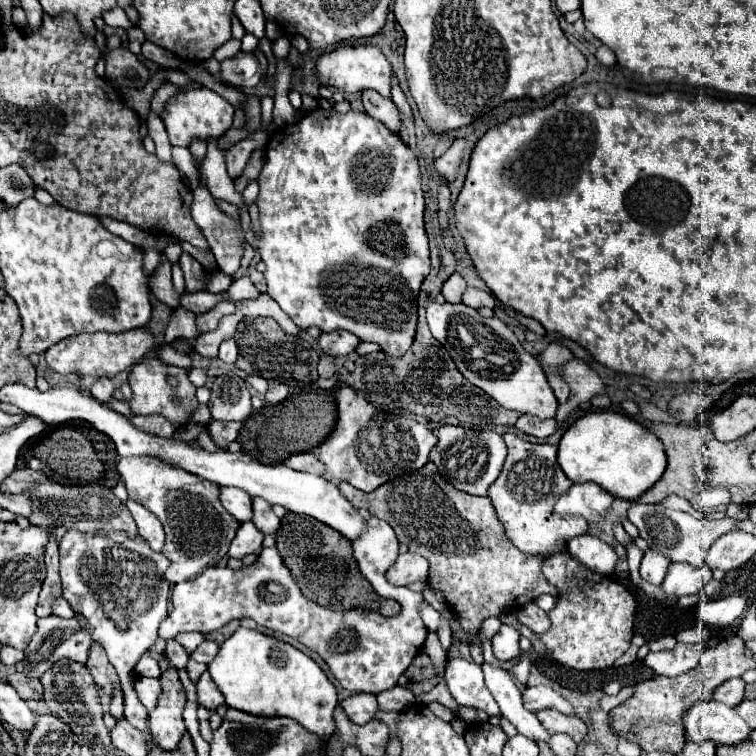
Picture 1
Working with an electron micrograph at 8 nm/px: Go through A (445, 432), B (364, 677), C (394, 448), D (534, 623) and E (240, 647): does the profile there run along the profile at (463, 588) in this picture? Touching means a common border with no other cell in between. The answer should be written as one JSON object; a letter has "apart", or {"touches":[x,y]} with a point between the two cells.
{"A":{"touches":[452,484]},"B":{"touches":[389,526]},"C":{"touches":[383,483]},"D":{"touches":[524,606]},"E":"apart"}

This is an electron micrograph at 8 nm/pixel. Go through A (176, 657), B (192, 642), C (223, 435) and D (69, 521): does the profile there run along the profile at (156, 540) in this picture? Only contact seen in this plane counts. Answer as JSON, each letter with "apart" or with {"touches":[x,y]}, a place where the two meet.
{"A":"apart","B":"apart","C":"apart","D":{"touches":[132,517]}}

